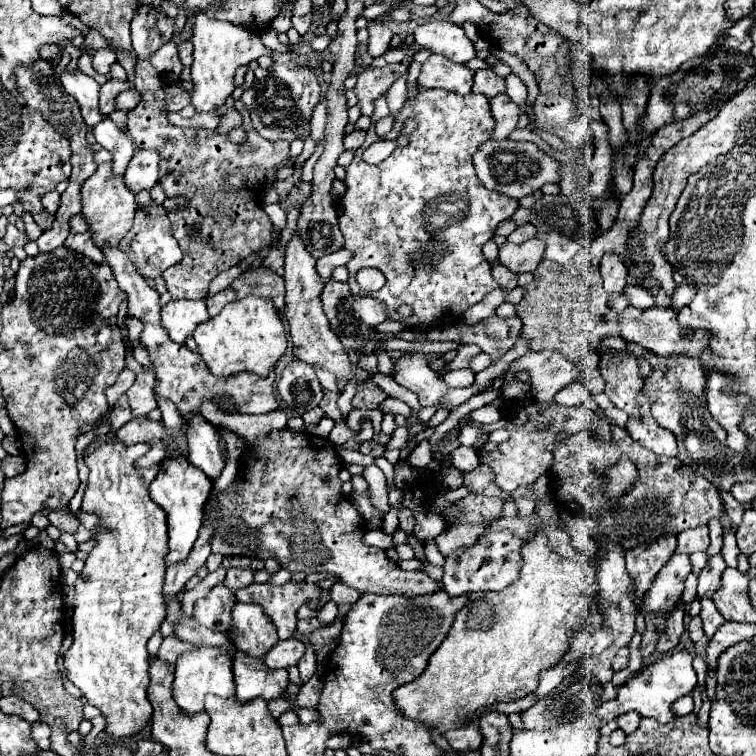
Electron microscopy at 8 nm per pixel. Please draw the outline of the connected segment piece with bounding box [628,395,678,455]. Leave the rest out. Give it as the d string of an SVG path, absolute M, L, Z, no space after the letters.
M640 395L638 401L640 405L640 419L628 419L628 421L640 421L640 425L634 425L632 429L632 437L642 443L644 447L648 447L654 453L662 453L662 455L678 455L678 445L676 445L676 437L662 429L650 413L650 401Z

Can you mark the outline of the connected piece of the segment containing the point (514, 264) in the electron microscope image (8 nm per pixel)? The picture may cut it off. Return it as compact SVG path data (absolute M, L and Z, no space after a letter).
M538 237L524 241L522 245L506 241L498 251L498 261L516 273L534 273L544 255L544 241Z

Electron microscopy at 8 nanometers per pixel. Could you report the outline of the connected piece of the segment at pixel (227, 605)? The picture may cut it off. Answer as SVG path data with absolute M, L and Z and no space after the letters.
M216 585L208 591L206 597L194 603L194 619L212 631L224 633L230 627L232 621L230 611L234 603L236 603L234 593L226 585Z

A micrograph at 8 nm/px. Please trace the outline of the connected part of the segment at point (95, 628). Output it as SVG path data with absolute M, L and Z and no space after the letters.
M114 431L106 433L108 435L108 441L104 441L100 447L92 449L90 445L86 447L86 457L84 457L84 463L88 465L90 469L90 477L88 477L88 483L86 483L86 493L84 493L84 501L82 501L82 513L90 513L90 515L96 515L98 517L98 525L94 527L94 547L90 549L88 557L86 557L86 565L84 569L80 571L78 575L78 581L74 585L76 589L76 603L74 603L74 615L72 615L72 647L66 651L64 655L64 669L68 673L68 679L84 693L84 697L88 699L90 705L98 707L102 711L102 715L106 715L106 731L112 735L112 737L124 737L124 735L134 735L138 733L146 721L150 719L152 715L152 705L148 701L148 683L150 683L150 677L148 677L148 669L150 669L150 661L148 661L148 653L146 653L146 643L148 639L160 629L160 623L164 621L166 617L166 603L164 603L164 597L162 597L162 583L164 583L164 555L168 551L168 531L166 531L166 513L164 509L160 509L160 505L156 505L150 497L148 497L148 487L150 483L154 481L154 475L160 471L160 463L148 467L148 469L142 469L142 467L134 467L134 461L138 457L142 457L144 453L148 453L148 443L134 443L134 445L124 445L116 435Z

